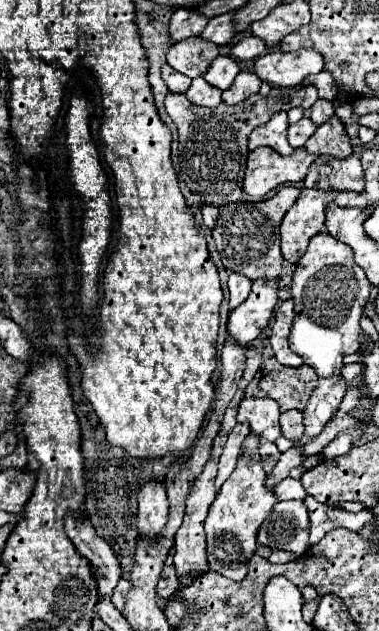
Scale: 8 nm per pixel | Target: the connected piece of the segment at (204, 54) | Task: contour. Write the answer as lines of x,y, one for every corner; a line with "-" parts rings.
198,37
174,43
166,53
168,65
190,79
202,77
216,57
218,57
218,47

